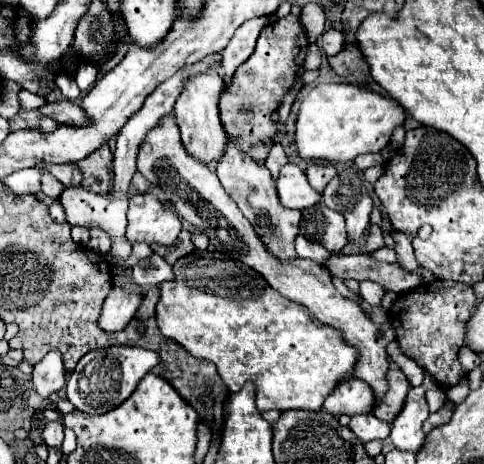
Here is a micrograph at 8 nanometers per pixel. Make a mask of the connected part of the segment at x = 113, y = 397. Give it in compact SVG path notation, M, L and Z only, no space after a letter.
M108 346L98 348L80 358L76 368L68 376L66 396L86 414L104 414L116 404L122 404L136 388L136 384L160 362L160 356L152 350L132 346Z

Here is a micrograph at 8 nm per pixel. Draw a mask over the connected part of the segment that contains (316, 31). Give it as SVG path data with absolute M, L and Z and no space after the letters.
M308 2L302 8L300 22L304 24L310 42L318 42L318 36L324 32L324 8L320 6L320 2Z

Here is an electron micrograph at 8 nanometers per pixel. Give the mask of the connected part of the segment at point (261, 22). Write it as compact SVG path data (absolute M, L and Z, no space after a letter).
M252 18L248 22L244 22L236 34L232 36L230 44L226 46L224 54L222 54L222 64L224 64L224 82L230 82L236 68L240 64L244 64L252 52L254 52L254 46L256 46L256 40L258 40L258 34L260 30L268 24L270 20L268 18Z

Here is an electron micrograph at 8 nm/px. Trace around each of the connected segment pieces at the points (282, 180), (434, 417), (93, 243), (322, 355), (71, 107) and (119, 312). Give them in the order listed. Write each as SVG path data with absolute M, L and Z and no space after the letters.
M286 164L276 180L276 192L284 208L304 210L320 200L320 194L310 188L306 174L296 164Z
M444 405L440 410L435 413L431 413L424 422L424 432L428 434L432 428L446 424L450 421L453 414L453 409Z
M86 226L86 230L90 232L90 240L86 244L88 250L94 250L98 254L108 254L110 246L112 246L112 238L108 232L104 232L102 228L96 228L96 226Z
M194 250L192 254L180 258L176 264L174 264L174 280L170 282L162 282L160 284L160 302L156 304L156 320L158 320L158 328L164 336L176 340L178 344L182 344L192 356L196 358L204 358L204 360L210 360L216 364L218 368L218 374L222 376L222 380L226 382L226 386L230 388L230 392L238 392L246 380L252 380L256 384L256 390L258 390L258 400L256 400L256 406L260 412L266 412L266 410L320 410L322 408L322 402L326 396L330 396L334 392L334 388L340 384L340 380L352 376L354 372L354 366L356 366L356 348L348 342L344 342L342 338L342 332L328 326L328 324L320 324L316 320L310 318L310 314L306 312L304 306L300 304L294 304L290 302L288 298L280 296L274 288L270 288L270 284L252 268L244 266L242 262L238 260L232 260L228 256L222 256L222 252L208 252L208 250Z
M56 102L56 104L46 104L40 108L44 116L54 118L60 124L72 124L72 126L84 126L84 122L88 124L88 114L84 112L82 106L74 104L74 102Z
M126 268L120 274L114 274L112 292L104 300L104 308L102 308L102 314L100 314L100 320L98 320L102 330L118 332L136 314L136 310L142 304L144 296L142 294L134 294L132 288L130 288L132 284L134 282L132 282L132 276L130 276L130 268Z

